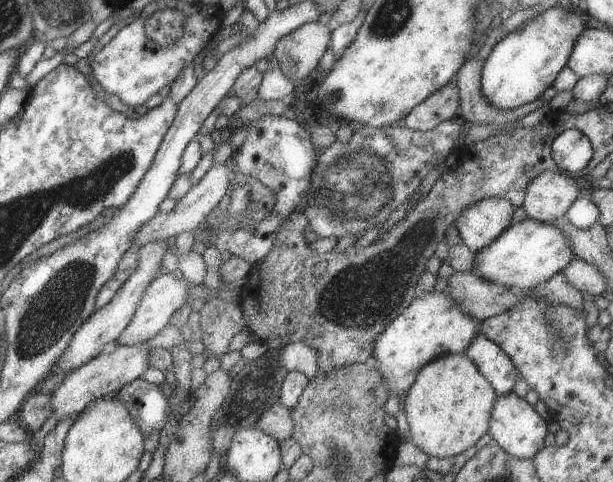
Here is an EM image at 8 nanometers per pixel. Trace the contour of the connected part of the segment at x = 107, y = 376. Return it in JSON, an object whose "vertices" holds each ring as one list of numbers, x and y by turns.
{"vertices":[[147,345,117,346,112,353,99,354,81,367,71,370,51,394,50,411,59,421,79,414,94,399,117,393,130,381,139,378,150,367,148,363,148,351,150,349]]}

